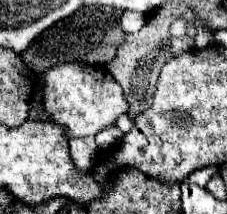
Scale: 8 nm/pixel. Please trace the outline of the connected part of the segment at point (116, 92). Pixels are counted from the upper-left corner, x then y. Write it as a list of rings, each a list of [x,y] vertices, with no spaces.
[[[70,62],[58,64],[46,70],[40,78],[40,92],[42,92],[42,106],[50,114],[50,120],[64,128],[66,138],[80,138],[100,132],[102,128],[116,122],[120,114],[126,114],[126,98],[122,94],[120,84],[98,66]]]

